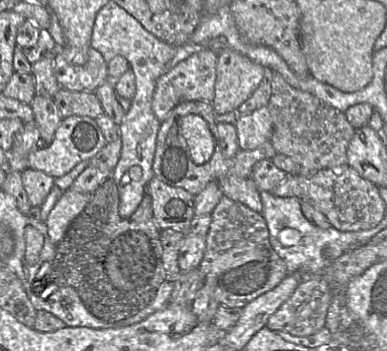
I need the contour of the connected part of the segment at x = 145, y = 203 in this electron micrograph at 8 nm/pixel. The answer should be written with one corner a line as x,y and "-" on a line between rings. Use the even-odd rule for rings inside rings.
112,176
107,177
90,194
86,207
70,223
63,239
56,245
49,272
52,284
75,289
86,309
94,317
109,323
109,328
130,326
127,323
131,322
138,306
146,309
144,312
147,315
164,308
174,288
174,282
161,284
152,308
149,309
152,299
144,298
150,296
156,280
160,280
157,275
165,277
165,270
161,229
154,219
148,183
140,205
130,217
120,216
119,205
118,186
-
151,253
157,253
157,259
151,259

